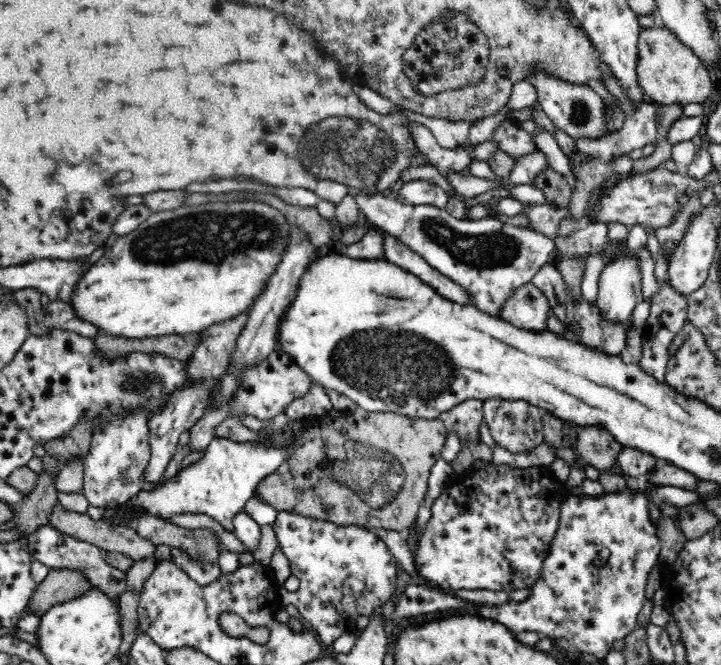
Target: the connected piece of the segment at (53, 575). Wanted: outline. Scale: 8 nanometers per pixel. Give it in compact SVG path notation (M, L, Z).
M50 570L50 574L34 588L26 610L36 612L40 618L60 604L68 604L74 598L82 596L90 588L90 582L74 570Z

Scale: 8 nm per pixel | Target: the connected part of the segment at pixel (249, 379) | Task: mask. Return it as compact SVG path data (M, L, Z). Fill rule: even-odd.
M274 350L264 362L246 370L244 382L236 396L236 402L230 408L230 416L238 418L240 422L244 418L256 418L260 422L274 420L278 414L284 414L284 410L290 406L292 400L302 398L310 388L312 388L312 380L308 378L308 374L302 372L290 356Z

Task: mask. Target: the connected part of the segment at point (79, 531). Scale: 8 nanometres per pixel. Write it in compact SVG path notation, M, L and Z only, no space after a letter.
M62 504L52 508L48 526L82 542L96 544L102 550L116 550L128 554L134 560L154 556L156 552L156 546L146 538L138 536L132 528L116 526L104 520L92 520L88 514L68 512L66 508L62 508Z

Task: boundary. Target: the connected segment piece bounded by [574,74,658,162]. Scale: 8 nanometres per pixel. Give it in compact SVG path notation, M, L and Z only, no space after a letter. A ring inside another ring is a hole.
M604 74L602 82L604 82L606 90L622 104L620 110L624 112L624 114L622 114L624 126L622 126L622 130L608 132L606 136L600 136L600 138L584 138L584 136L582 136L582 138L574 138L574 140L576 140L576 148L578 148L576 152L582 152L582 154L586 154L586 156L594 156L596 160L602 160L602 162L614 162L614 160L618 160L620 156L628 156L634 148L644 148L646 144L654 144L654 142L658 140L658 138L656 138L656 132L658 132L658 128L656 128L656 114L658 114L658 112L656 112L656 110L658 110L658 106L656 106L654 102L646 102L646 104L634 106L628 98L624 98L624 94L622 94L616 78L610 76L610 74Z

